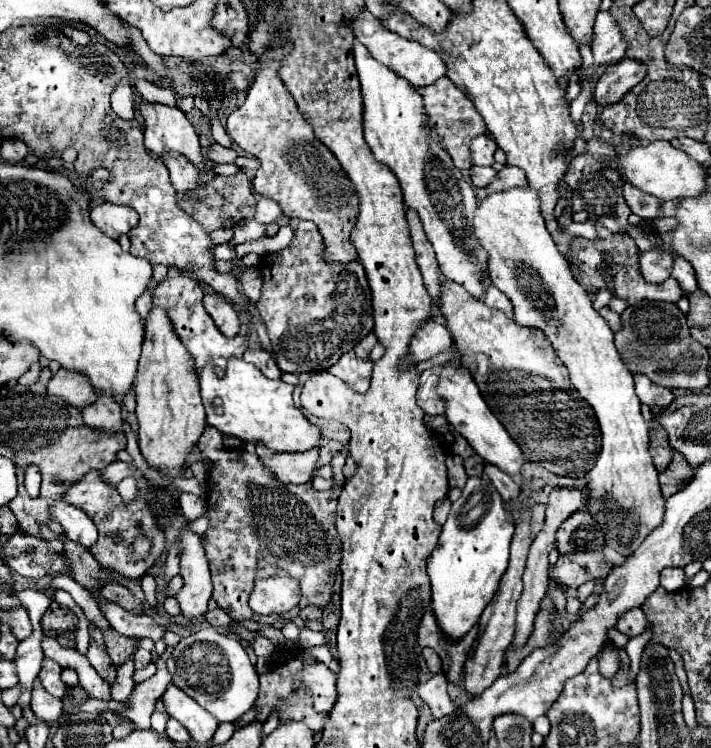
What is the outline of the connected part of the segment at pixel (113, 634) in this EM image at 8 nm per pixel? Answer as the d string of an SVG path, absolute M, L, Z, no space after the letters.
M109 627L107 631L103 631L103 641L105 641L107 655L111 657L113 665L115 667L121 667L135 653L139 639L119 635L117 631L113 631L113 627Z

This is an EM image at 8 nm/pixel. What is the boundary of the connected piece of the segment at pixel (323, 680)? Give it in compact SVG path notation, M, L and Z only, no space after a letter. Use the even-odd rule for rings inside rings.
M315 661L301 669L299 679L297 679L297 689L307 689L311 693L315 711L329 713L337 697L335 679L337 675L325 663Z

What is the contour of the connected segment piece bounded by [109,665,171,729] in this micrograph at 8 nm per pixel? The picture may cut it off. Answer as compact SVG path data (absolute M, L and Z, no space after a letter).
M157 665L157 673L143 681L141 685L135 685L133 693L129 695L129 711L109 710L114 714L120 714L135 723L137 729L151 729L151 715L155 711L155 701L165 693L167 685L171 683L171 675L163 665Z

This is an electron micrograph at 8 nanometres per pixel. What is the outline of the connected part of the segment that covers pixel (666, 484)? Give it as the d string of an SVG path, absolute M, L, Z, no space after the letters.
M673 451L673 461L659 475L663 497L671 497L673 493L677 493L685 485L689 485L689 481L693 479L693 473L695 473L695 469L685 461L685 457L681 457L677 451Z

